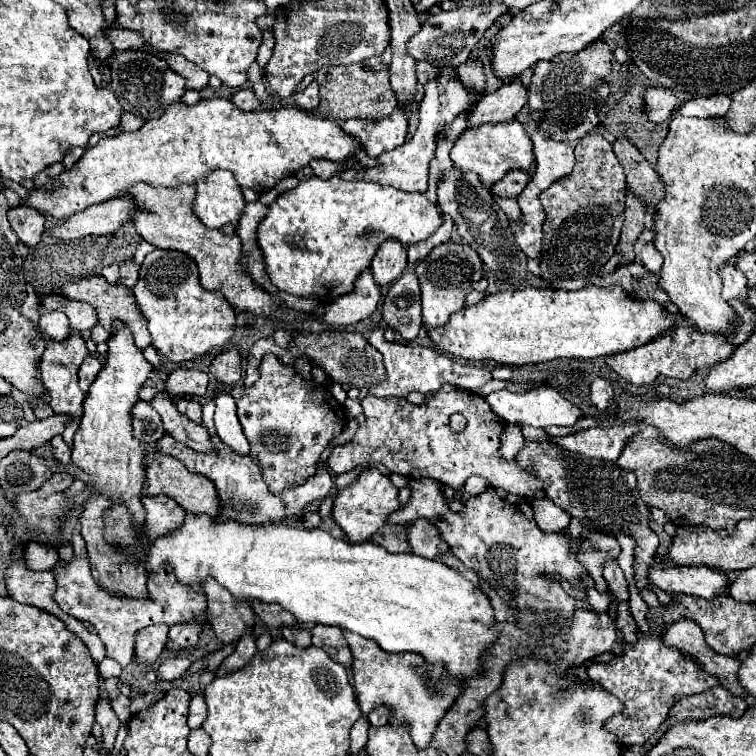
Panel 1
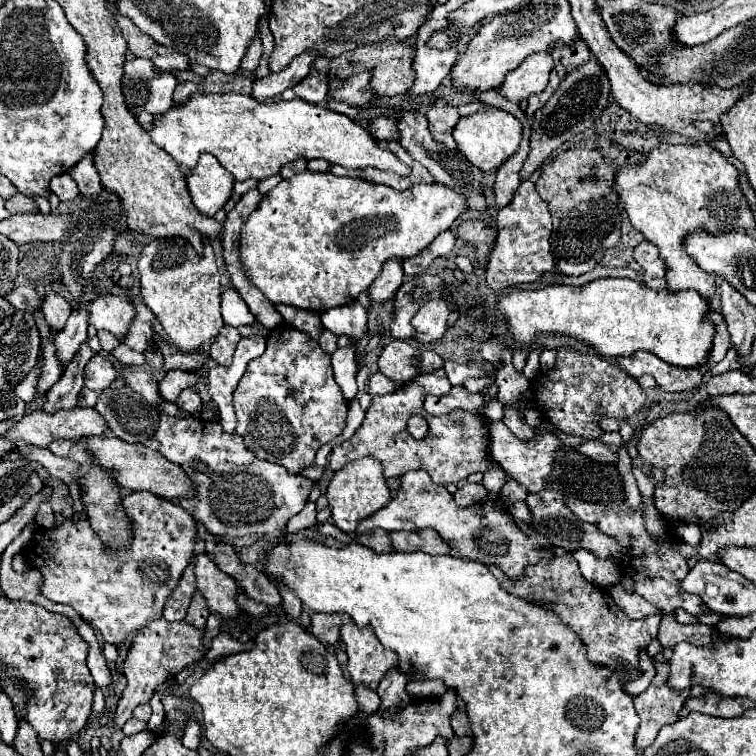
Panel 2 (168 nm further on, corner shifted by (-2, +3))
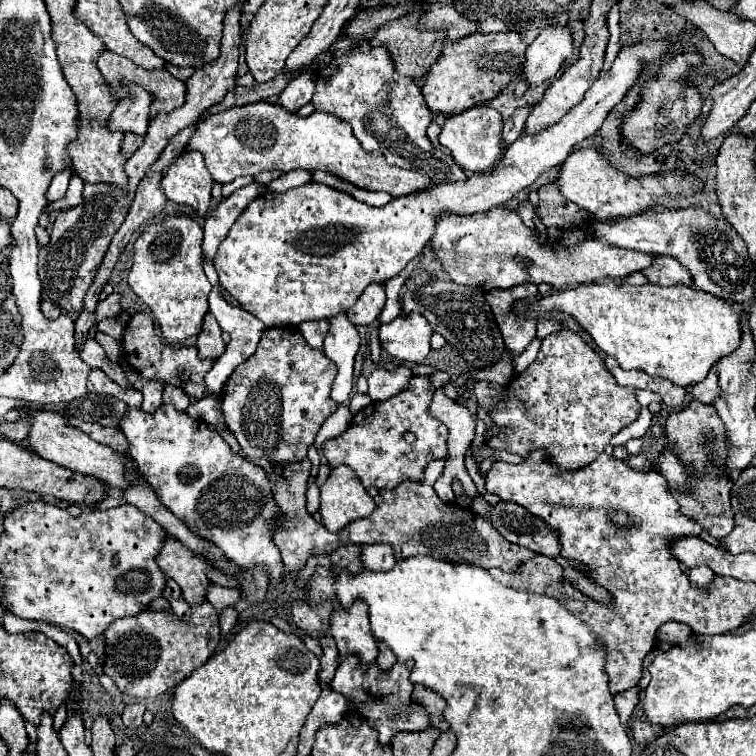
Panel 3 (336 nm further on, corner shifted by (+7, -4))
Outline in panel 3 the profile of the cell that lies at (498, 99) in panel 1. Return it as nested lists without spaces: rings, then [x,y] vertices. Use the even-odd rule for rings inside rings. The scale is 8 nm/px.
[[[544,28],[526,48],[524,80],[530,86],[548,82],[568,56],[572,56],[572,32],[568,28]]]

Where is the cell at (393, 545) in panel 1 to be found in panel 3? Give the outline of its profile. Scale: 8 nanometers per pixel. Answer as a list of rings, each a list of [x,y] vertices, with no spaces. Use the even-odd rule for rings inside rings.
[[[346,544],[346,546],[332,552],[332,568],[342,570],[346,566],[346,570],[350,574],[362,572],[364,566],[362,566],[362,556],[360,554],[362,554],[362,548],[358,544]]]

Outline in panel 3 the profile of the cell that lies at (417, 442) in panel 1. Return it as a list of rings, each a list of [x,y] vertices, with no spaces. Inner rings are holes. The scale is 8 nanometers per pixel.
[[[412,376],[408,388],[400,394],[384,402],[372,402],[370,406],[360,410],[352,418],[352,424],[344,434],[322,444],[322,452],[328,460],[328,466],[336,468],[340,464],[348,464],[366,488],[376,486],[382,490],[396,488],[404,480],[424,480],[426,464],[448,456],[448,428],[428,414],[428,404],[432,400],[434,390],[436,388],[430,382],[430,376]],[[406,432],[416,434],[414,444],[404,442],[402,436]]]

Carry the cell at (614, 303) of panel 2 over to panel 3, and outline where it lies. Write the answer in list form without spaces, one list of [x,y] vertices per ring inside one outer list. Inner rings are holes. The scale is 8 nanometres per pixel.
[[[600,280],[592,284],[582,284],[546,298],[540,298],[536,304],[530,304],[532,310],[542,312],[564,312],[572,316],[596,342],[596,346],[620,362],[624,370],[644,370],[650,376],[660,376],[670,380],[676,386],[692,386],[706,378],[710,368],[722,358],[732,354],[740,344],[738,320],[744,316],[742,304],[730,304],[718,300],[702,290],[690,286],[670,286],[662,288],[656,284],[622,284],[616,280]]]

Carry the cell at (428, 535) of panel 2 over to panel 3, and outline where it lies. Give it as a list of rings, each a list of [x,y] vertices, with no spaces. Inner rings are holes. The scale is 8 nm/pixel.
[[[364,544],[362,546],[362,564],[366,570],[392,570],[396,564],[392,544]]]

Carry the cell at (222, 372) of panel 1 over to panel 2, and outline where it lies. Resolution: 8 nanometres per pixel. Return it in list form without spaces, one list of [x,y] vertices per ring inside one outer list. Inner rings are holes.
[[[223,325],[219,335],[215,337],[215,341],[211,343],[211,349],[209,349],[211,359],[217,361],[219,365],[229,367],[231,359],[233,359],[233,353],[235,353],[235,347],[237,347],[239,341],[241,341],[239,331],[235,327],[231,327],[231,325]]]

